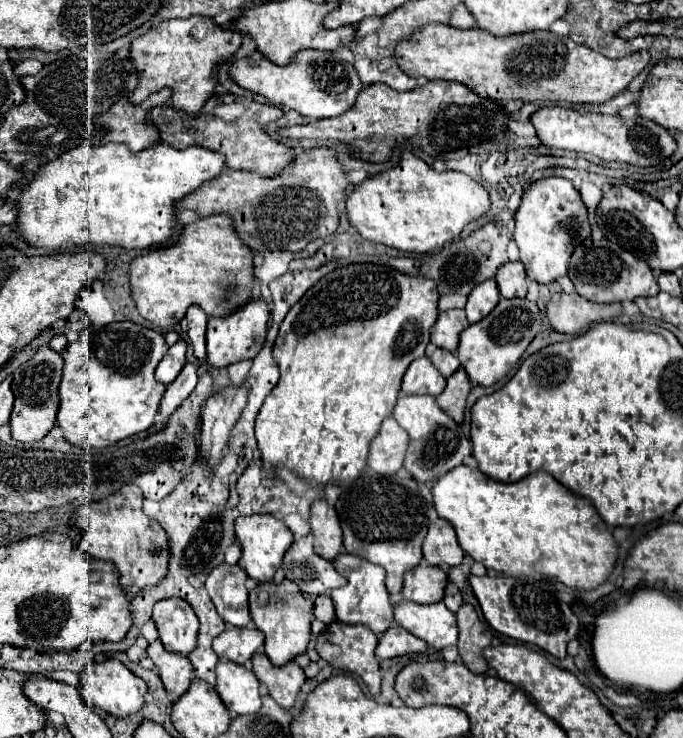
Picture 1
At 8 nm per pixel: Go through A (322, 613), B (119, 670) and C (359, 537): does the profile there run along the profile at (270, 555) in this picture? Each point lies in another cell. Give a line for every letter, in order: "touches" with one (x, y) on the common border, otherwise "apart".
A: apart
B: apart
C: apart

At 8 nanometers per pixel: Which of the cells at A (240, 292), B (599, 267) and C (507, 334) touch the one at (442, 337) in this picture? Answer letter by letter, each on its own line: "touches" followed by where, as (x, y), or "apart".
A: apart
B: apart
C: touches (459, 337)

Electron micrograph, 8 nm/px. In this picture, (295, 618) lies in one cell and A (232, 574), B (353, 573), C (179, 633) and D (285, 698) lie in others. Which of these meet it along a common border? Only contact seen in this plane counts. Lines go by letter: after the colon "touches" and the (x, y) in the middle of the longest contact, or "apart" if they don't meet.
A: touches (248, 609)
B: apart
C: apart
D: touches (272, 662)

